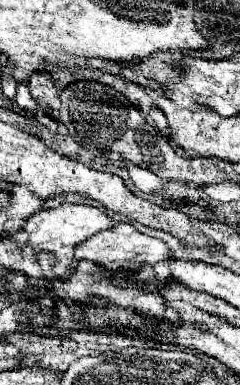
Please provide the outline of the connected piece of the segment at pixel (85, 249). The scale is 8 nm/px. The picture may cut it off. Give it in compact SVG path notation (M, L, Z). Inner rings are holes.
M116 224L78 244L74 248L74 262L80 260L90 260L106 270L124 270L132 274L138 272L142 266L154 266L160 260L168 260L168 246L158 238L140 234L132 224Z

